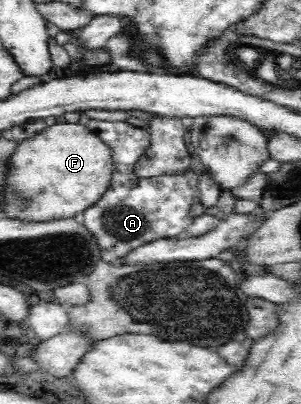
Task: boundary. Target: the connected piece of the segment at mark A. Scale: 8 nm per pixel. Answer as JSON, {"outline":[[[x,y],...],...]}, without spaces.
{"outline":[[[91,119],[87,126],[90,131],[94,132],[94,135],[98,135],[110,147],[115,159],[110,187],[98,203],[82,213],[84,216],[82,222],[97,236],[98,243],[101,244],[103,261],[112,264],[123,263],[123,259],[126,259],[129,253],[136,250],[137,247],[157,239],[176,237],[178,233],[184,231],[192,223],[191,215],[188,213],[190,206],[200,203],[198,190],[196,190],[196,178],[192,175],[192,170],[177,177],[165,177],[162,175],[142,178],[136,174],[135,163],[145,155],[150,147],[150,129],[134,126],[126,121],[112,122],[95,119]]]}

